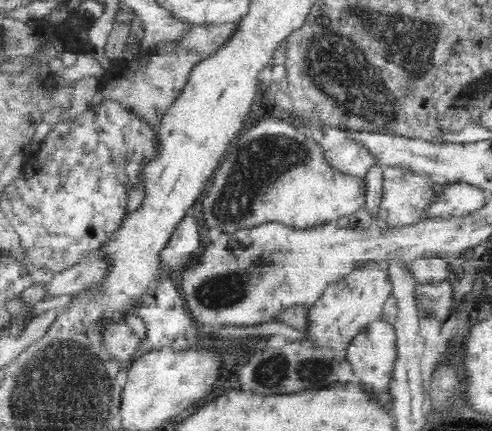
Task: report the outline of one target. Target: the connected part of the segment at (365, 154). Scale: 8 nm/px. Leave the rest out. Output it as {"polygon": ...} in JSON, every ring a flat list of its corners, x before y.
{"polygon":[[352,136,346,144,336,146,334,150,328,150,324,153,333,167,357,177,365,177,374,166,382,166,382,164,378,164,378,159,372,155,370,149,366,148,366,145,362,145,360,141,356,141]]}

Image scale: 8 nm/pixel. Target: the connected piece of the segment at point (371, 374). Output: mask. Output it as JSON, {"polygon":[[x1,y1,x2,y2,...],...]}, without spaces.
{"polygon":[[380,319,371,322,360,334,356,334,345,350,344,359,350,363,352,371,360,378,360,383,365,390,381,398,387,399,389,394,388,384,391,382,393,366,397,358,396,342,394,325]]}

